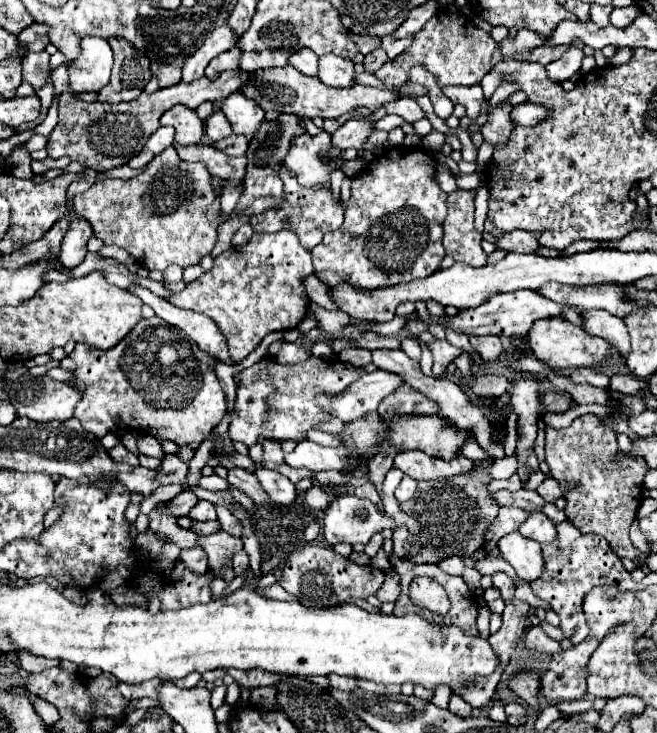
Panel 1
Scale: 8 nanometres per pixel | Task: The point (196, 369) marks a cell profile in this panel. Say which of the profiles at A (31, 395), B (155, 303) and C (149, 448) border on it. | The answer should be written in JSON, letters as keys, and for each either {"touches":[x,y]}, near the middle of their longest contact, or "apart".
{"A":{"touches":[79,400]},"B":{"touches":[187,335]},"C":{"touches":[150,434]}}

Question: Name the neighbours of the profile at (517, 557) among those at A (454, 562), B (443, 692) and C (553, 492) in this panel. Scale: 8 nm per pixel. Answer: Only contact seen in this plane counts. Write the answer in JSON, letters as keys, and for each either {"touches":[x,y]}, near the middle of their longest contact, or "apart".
{"A":"apart","B":"apart","C":"apart"}

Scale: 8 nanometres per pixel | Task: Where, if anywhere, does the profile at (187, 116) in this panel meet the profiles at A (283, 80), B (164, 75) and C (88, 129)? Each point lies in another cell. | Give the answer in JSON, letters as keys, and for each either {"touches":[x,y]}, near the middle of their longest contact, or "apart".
{"A":"apart","B":"apart","C":{"touches":[172,107]}}

